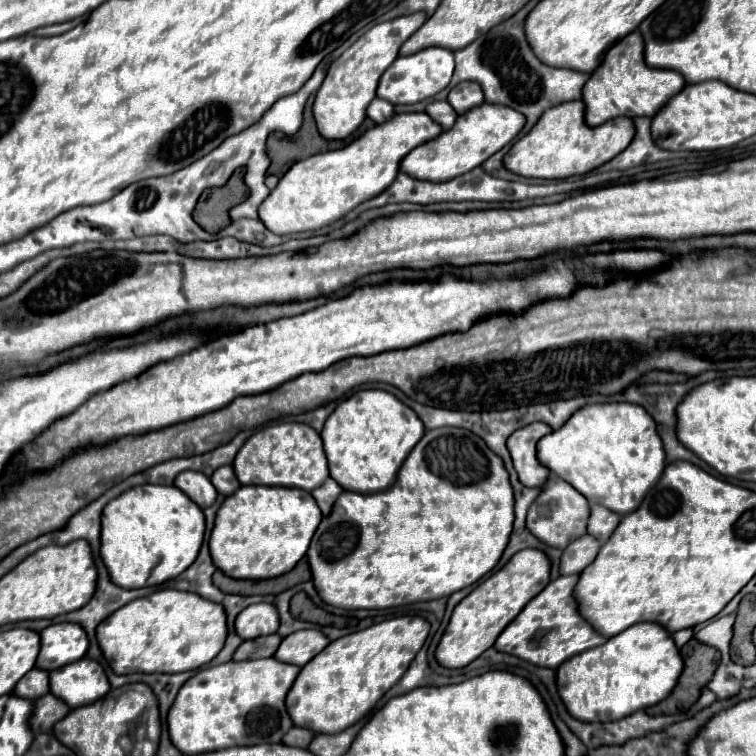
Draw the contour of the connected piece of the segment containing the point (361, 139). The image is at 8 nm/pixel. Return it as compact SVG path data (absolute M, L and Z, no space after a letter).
M426 112L394 114L388 122L366 130L340 150L320 152L296 162L262 202L260 220L274 234L320 230L346 216L368 198L382 194L396 178L402 158L416 146L434 140L440 132L442 128L436 126Z

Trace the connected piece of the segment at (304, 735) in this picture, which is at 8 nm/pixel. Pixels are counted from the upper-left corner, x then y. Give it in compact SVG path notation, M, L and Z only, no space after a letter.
M292 728L286 736L284 736L284 744L288 746L298 746L298 748L306 748L308 742L312 742L312 730L306 730L306 728Z

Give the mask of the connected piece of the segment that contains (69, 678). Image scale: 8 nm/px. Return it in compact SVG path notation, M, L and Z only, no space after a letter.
M82 658L60 670L50 672L50 692L70 708L80 708L108 694L110 682L104 668L90 658Z

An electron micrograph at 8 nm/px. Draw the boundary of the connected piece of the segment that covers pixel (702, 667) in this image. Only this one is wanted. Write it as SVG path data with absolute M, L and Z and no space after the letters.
M692 638L682 646L680 652L684 658L684 672L674 692L660 704L648 708L648 714L686 712L700 698L702 688L706 688L706 684L712 680L712 674L720 662L720 652L716 648Z

